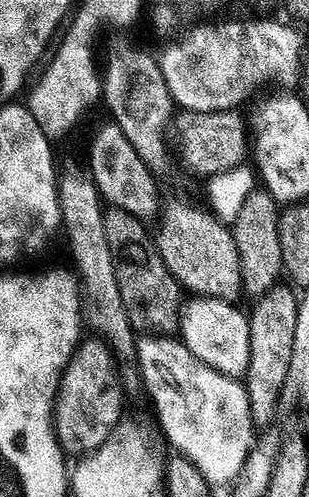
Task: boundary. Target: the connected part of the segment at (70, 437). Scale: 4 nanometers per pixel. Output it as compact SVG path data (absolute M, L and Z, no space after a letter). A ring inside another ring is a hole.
M99 338L85 339L62 374L54 402L54 428L63 453L82 458L103 447L114 424L123 421L122 398L117 359L110 347Z

